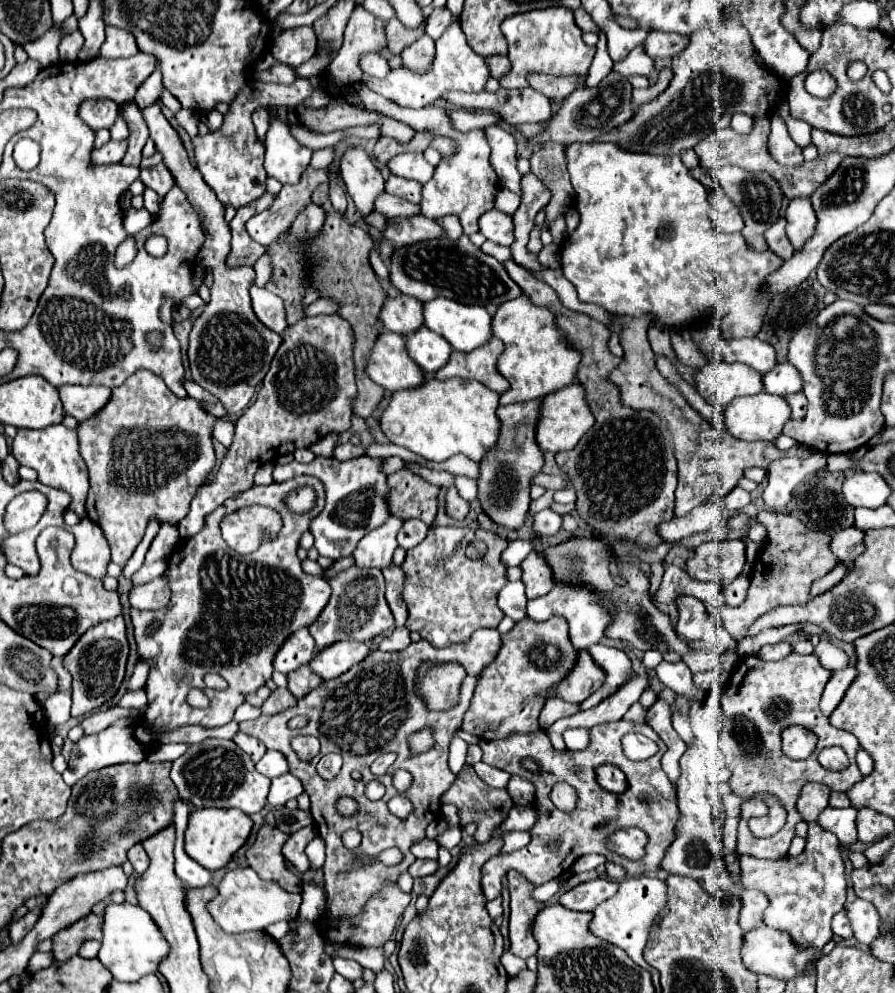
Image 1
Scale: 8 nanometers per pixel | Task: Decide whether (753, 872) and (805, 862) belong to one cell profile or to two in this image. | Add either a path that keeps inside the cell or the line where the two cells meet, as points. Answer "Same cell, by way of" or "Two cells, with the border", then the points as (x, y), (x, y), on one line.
Same cell, by way of (771, 878), (800, 872)

